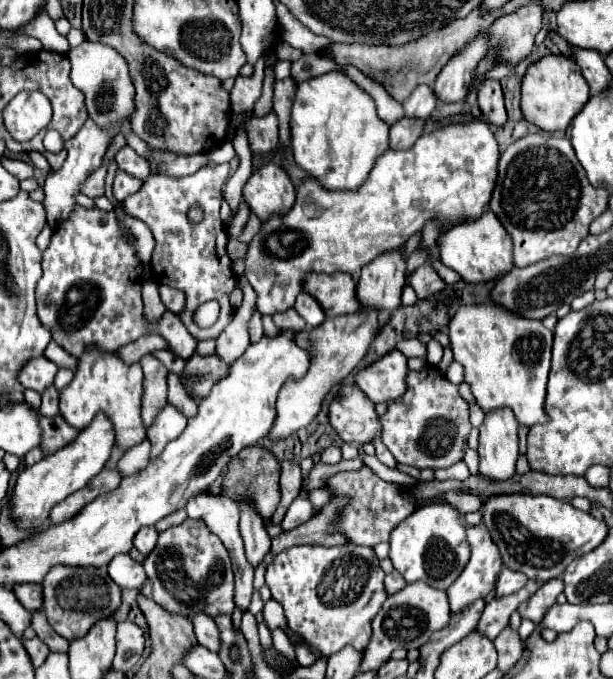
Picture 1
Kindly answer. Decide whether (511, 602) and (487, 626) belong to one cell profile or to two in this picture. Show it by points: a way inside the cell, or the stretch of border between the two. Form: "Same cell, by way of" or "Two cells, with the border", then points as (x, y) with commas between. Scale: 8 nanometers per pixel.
Same cell, by way of (496, 627)

